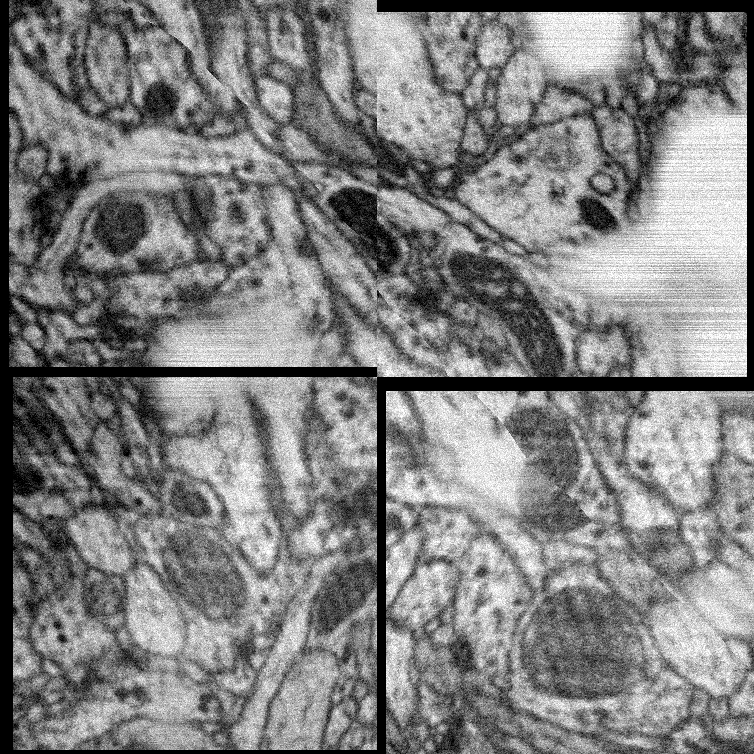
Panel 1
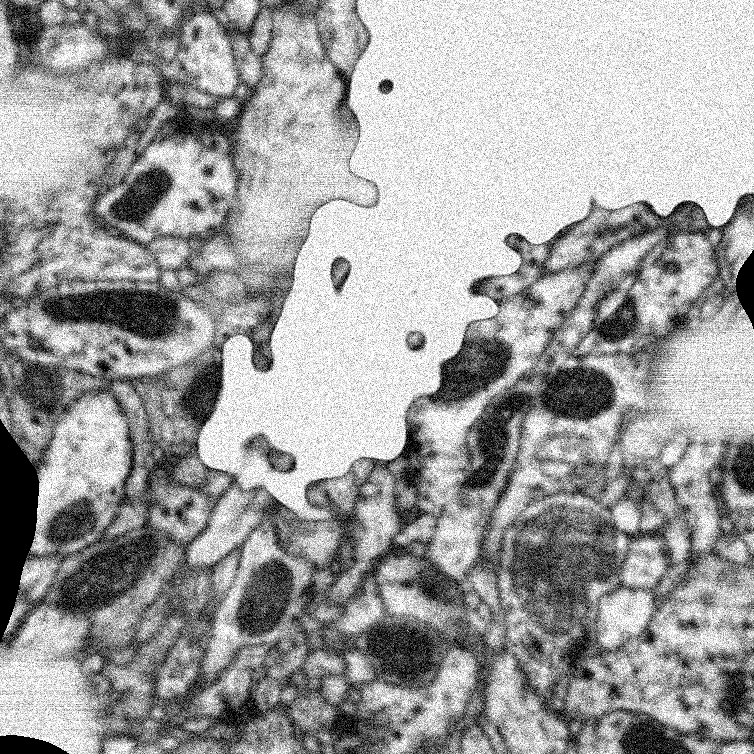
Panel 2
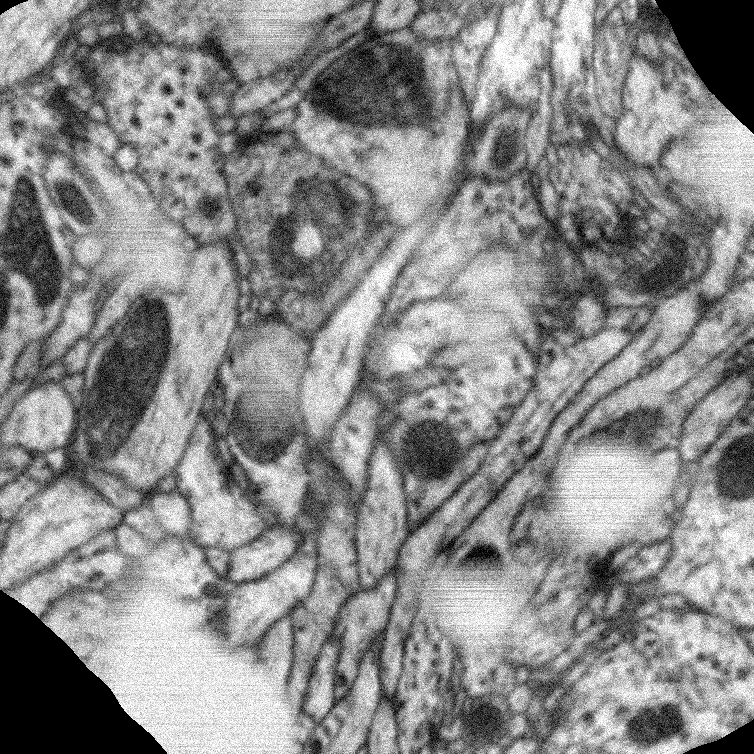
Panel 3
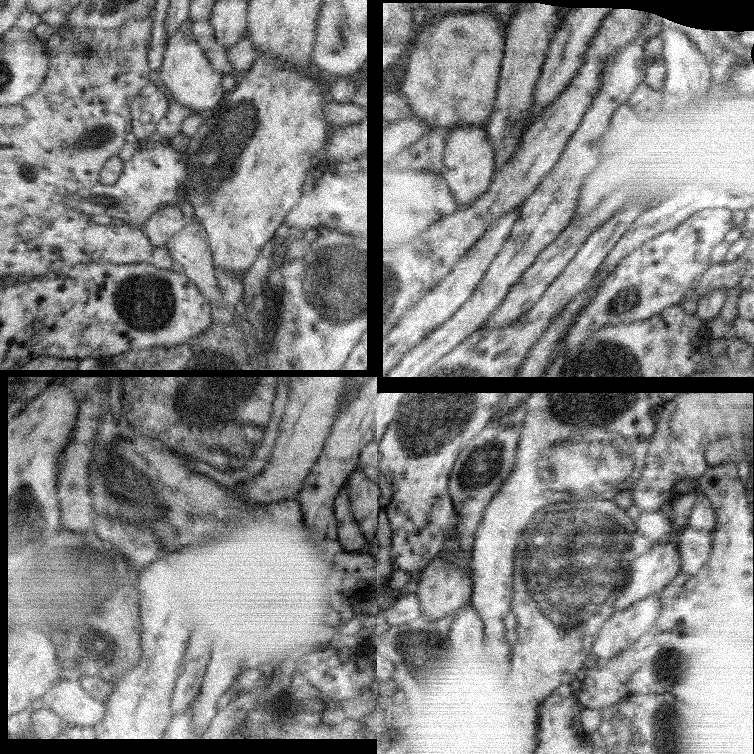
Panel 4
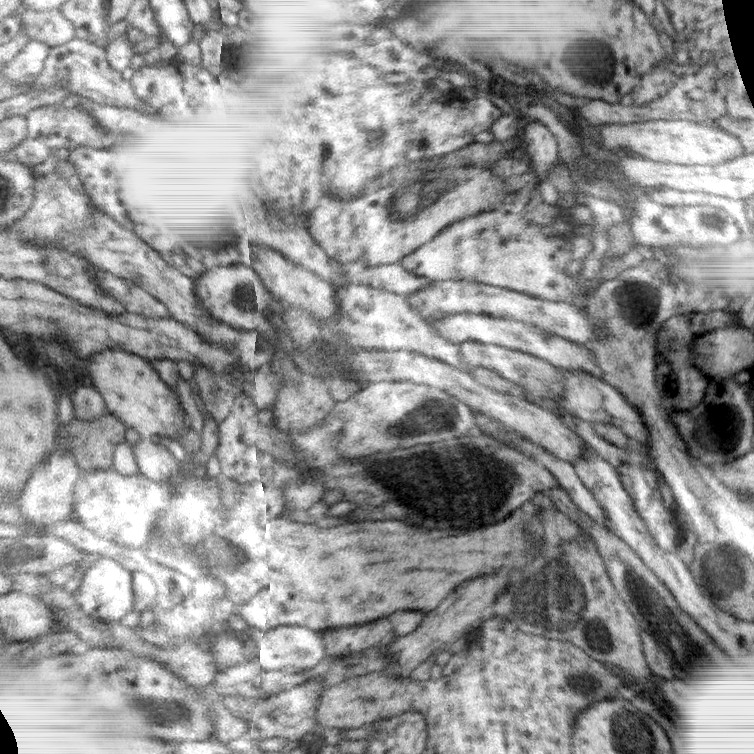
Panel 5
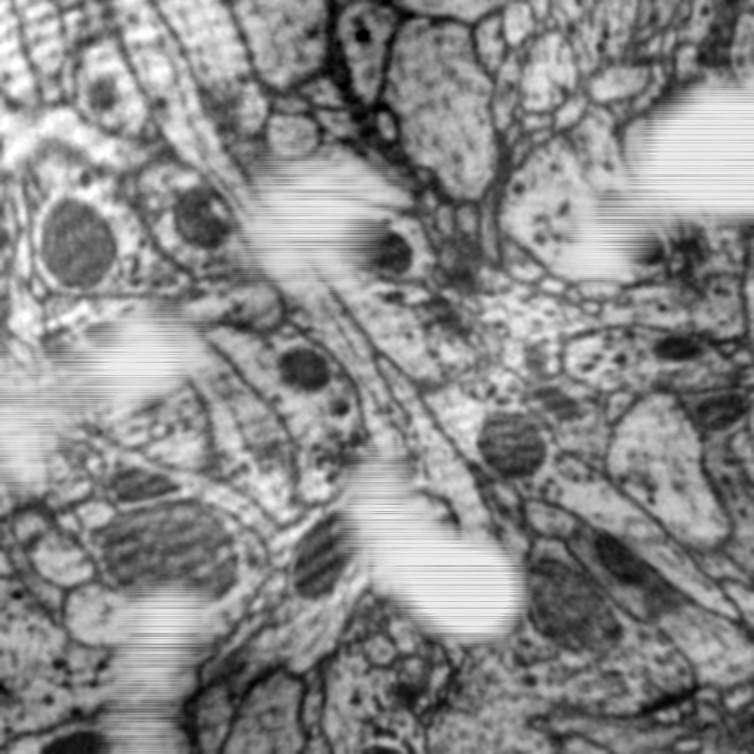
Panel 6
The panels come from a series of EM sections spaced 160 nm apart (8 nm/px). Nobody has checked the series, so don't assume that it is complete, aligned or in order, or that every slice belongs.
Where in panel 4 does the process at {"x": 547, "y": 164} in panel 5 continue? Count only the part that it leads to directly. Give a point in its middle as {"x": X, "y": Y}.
{"x": 653, "y": 570}

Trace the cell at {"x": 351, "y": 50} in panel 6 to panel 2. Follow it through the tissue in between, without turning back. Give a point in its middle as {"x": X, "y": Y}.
{"x": 348, "y": 24}

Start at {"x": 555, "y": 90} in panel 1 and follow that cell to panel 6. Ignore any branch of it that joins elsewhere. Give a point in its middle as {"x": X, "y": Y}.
{"x": 618, "y": 83}

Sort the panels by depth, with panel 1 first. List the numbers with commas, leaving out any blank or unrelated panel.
1, 6, 2, 4, 3, 5

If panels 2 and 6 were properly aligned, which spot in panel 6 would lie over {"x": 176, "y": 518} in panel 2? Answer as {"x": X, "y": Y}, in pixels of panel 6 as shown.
{"x": 579, "y": 521}

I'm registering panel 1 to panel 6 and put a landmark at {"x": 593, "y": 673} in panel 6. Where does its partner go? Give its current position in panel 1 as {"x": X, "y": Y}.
{"x": 587, "y": 701}

